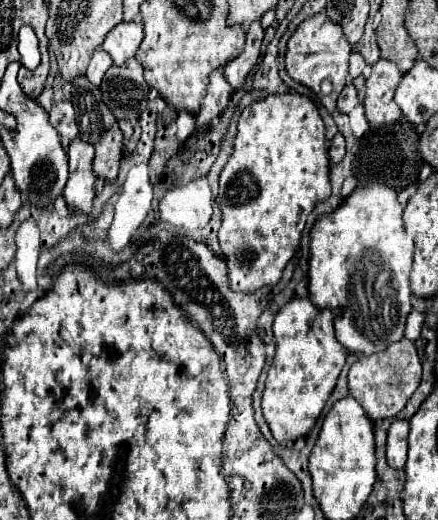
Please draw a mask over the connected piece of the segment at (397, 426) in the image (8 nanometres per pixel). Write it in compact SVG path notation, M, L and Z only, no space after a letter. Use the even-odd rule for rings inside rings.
M395 418L387 432L387 464L391 468L401 470L407 460L407 436L409 436L409 422Z

